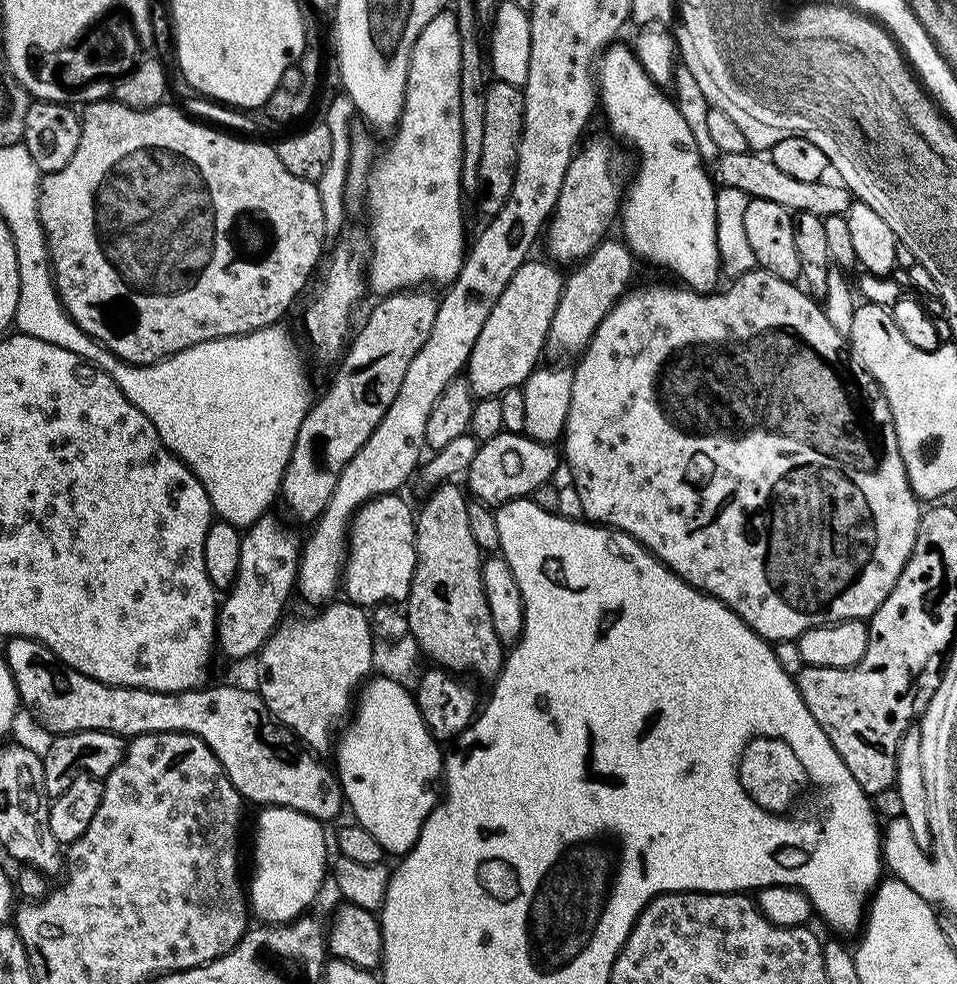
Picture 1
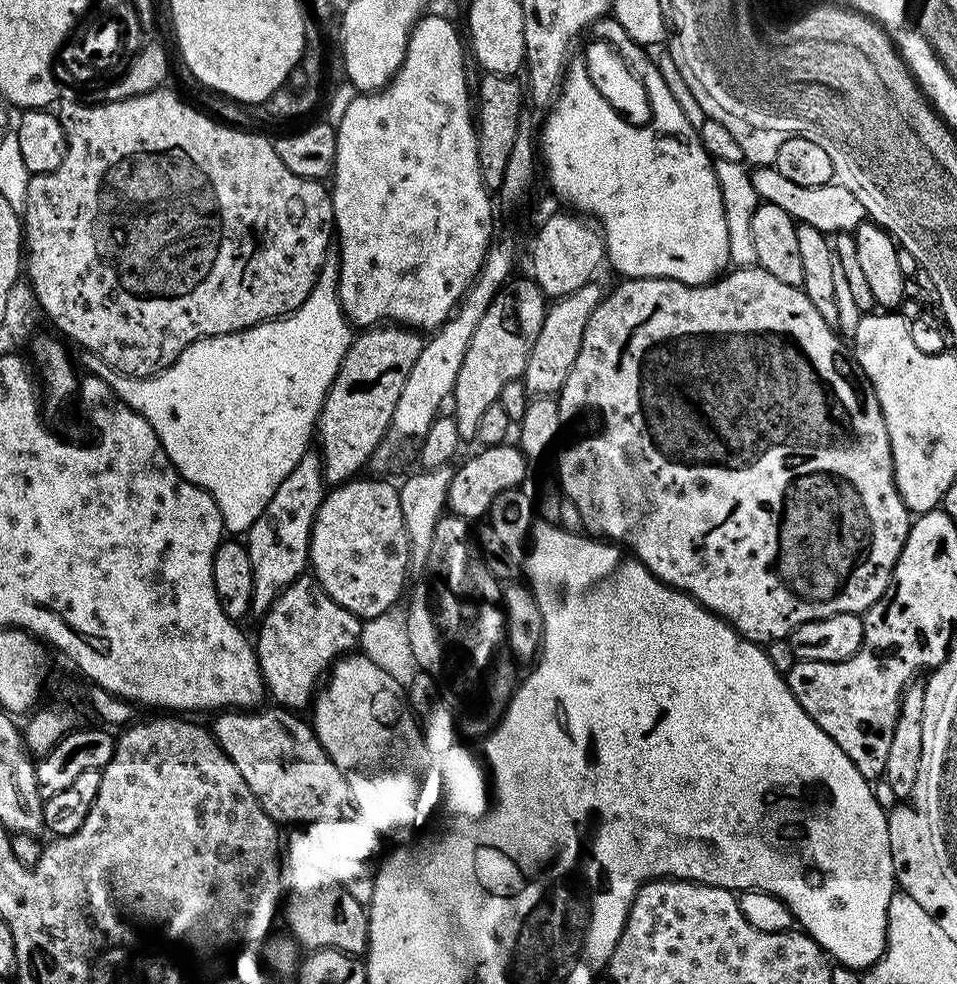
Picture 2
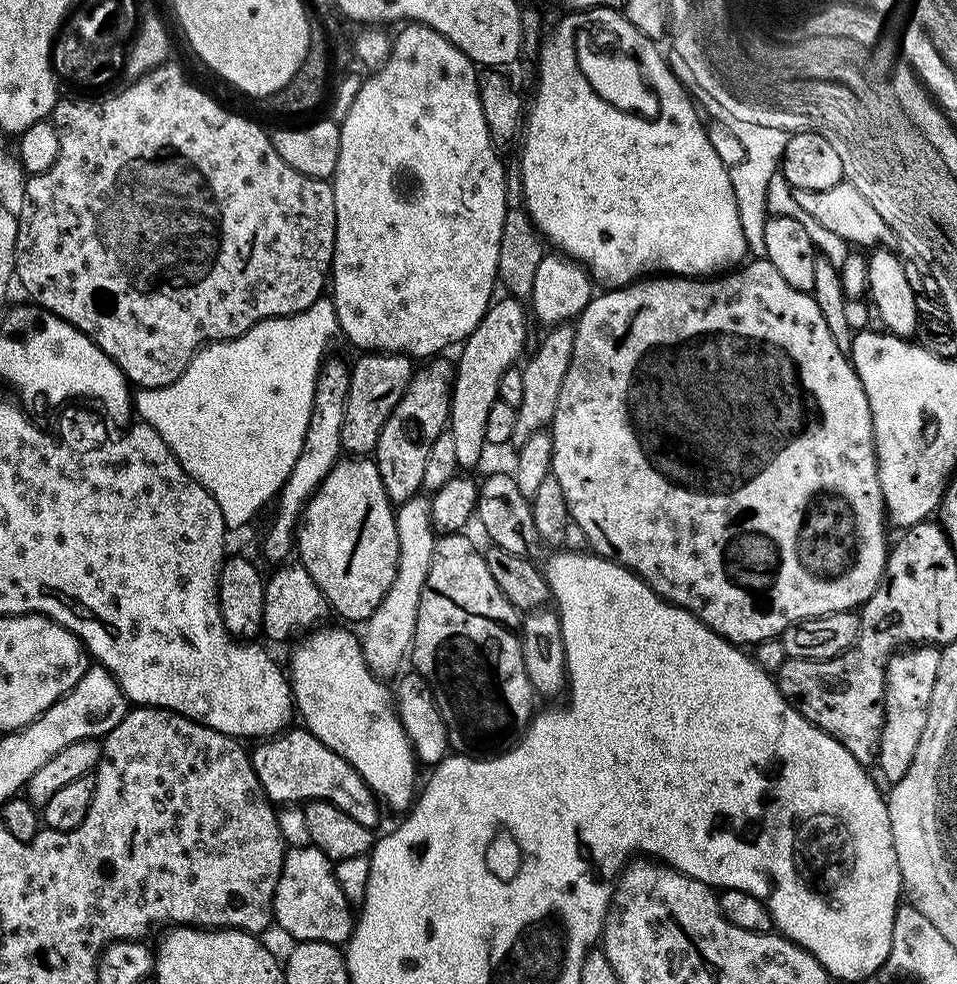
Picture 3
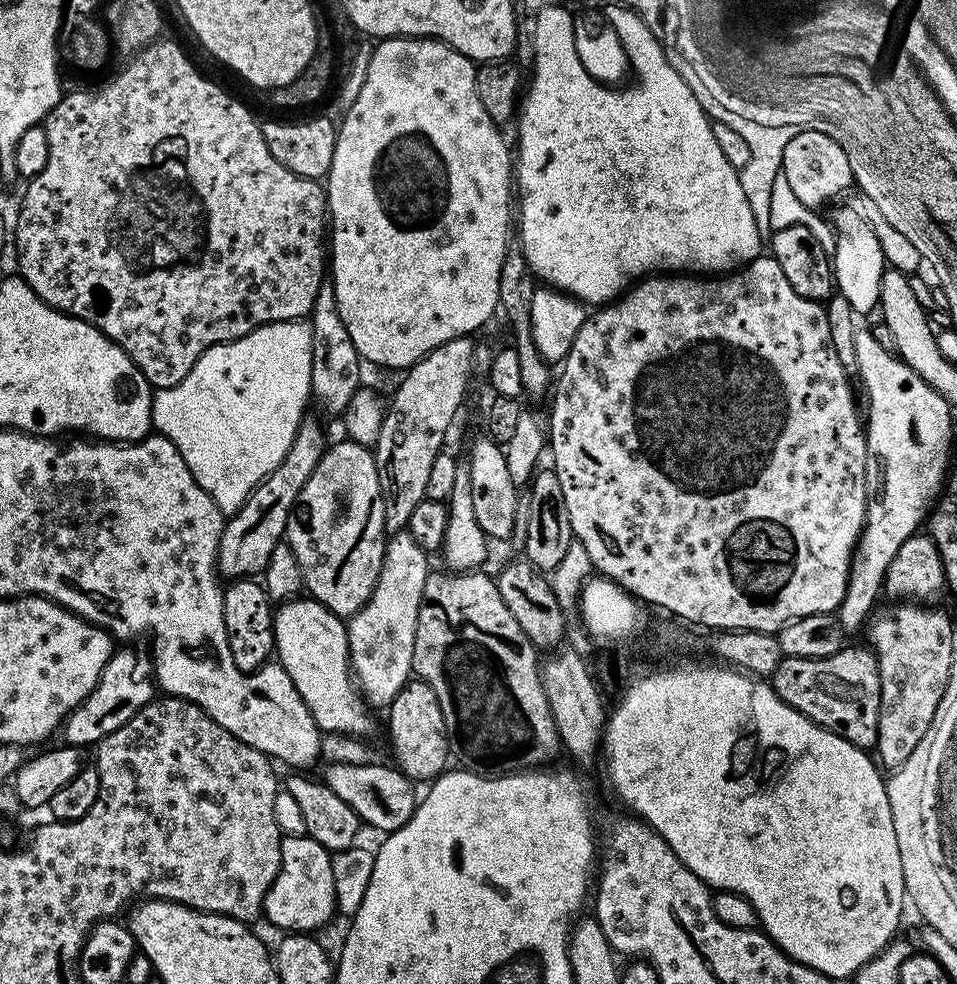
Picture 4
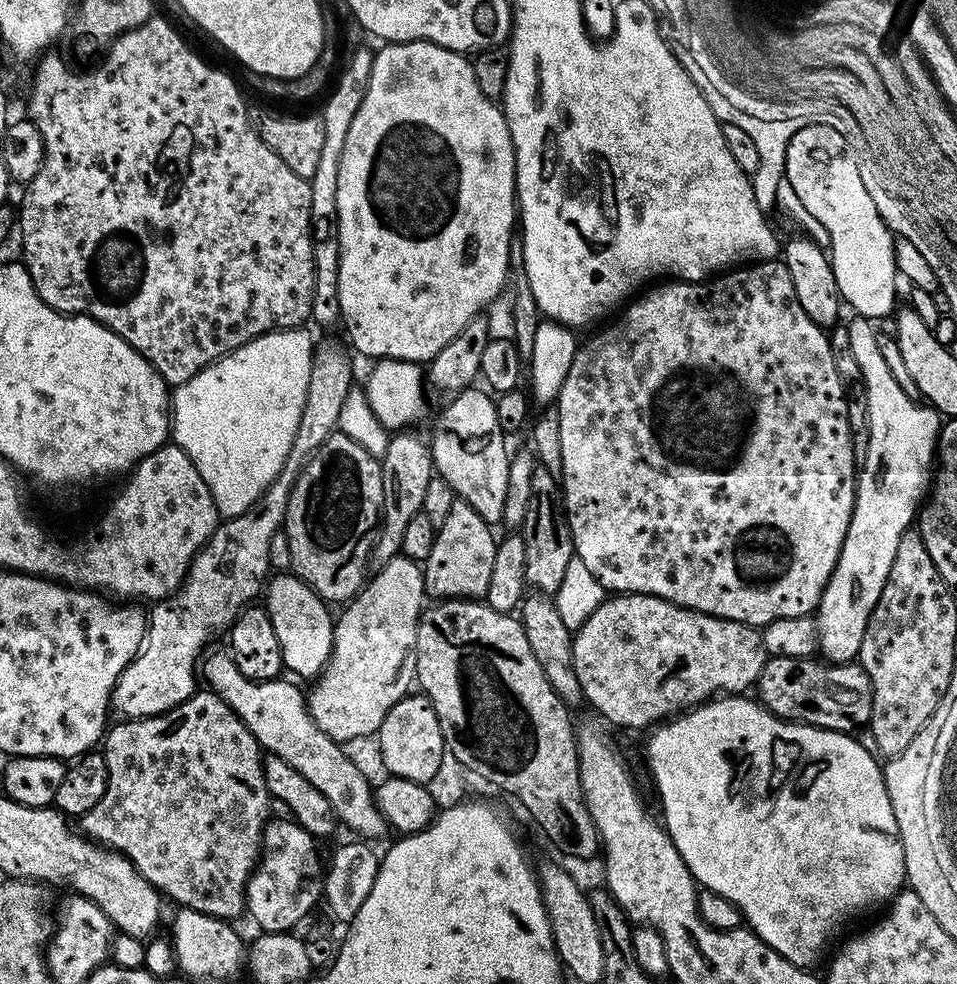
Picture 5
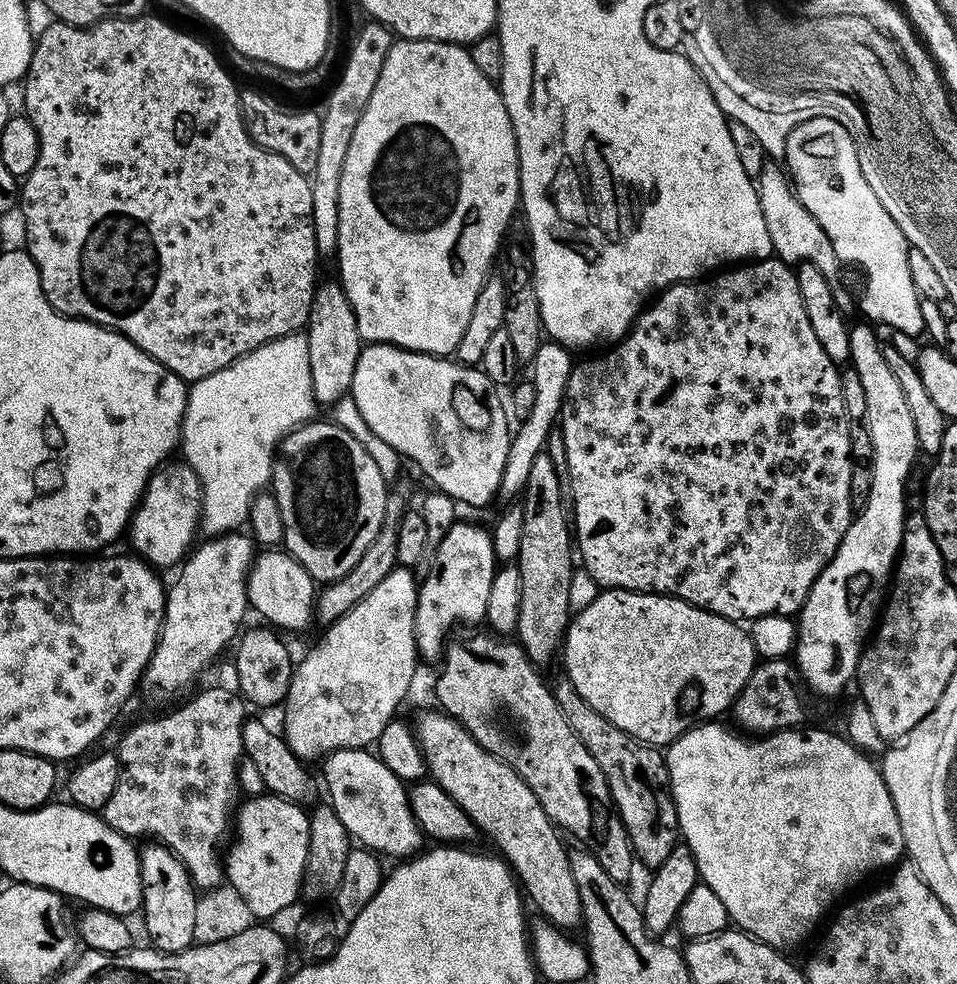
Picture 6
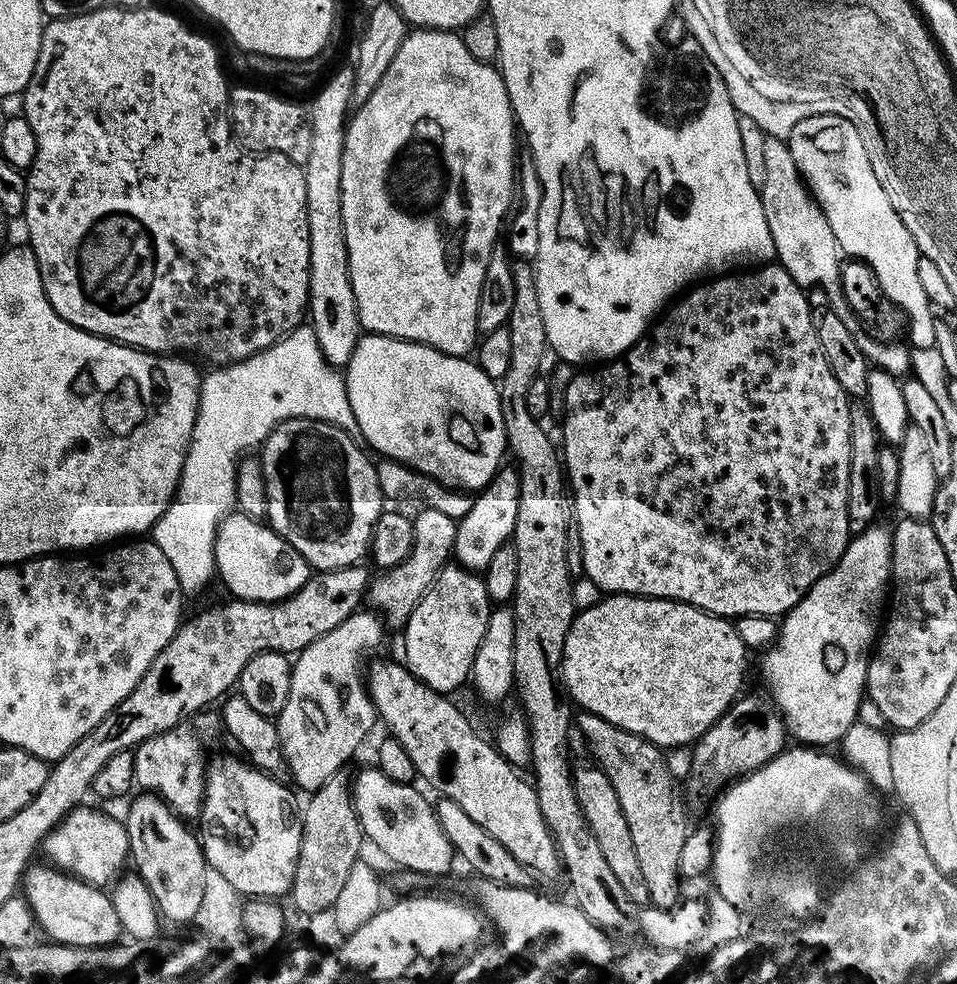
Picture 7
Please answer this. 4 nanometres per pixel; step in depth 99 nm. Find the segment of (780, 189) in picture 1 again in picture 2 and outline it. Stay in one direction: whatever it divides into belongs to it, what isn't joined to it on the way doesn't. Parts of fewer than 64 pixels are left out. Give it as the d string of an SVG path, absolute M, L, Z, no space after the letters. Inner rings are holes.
M775 166L756 169L753 167L750 175L757 197L763 203L782 206L782 210L786 210L786 214L790 214L793 220L799 223L814 226L826 234L855 233L856 227L865 223L866 213L862 202L858 202L856 192L848 189L844 182L798 186L798 182L790 182L790 178L783 176Z

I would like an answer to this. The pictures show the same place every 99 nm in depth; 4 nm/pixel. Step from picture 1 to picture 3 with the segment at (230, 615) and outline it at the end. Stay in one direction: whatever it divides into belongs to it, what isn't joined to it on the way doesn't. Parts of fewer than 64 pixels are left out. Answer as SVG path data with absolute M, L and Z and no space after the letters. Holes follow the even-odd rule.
M329 355L320 366L320 373L316 376L314 402L310 410L310 422L306 426L306 438L302 442L302 450L275 497L276 513L268 524L268 533L264 536L264 552L270 559L280 562L285 559L288 551L293 551L294 537L298 532L298 525L304 515L304 507L318 490L318 486L330 474L330 470L342 458L342 422L346 414L346 398L350 384L349 361L339 360Z

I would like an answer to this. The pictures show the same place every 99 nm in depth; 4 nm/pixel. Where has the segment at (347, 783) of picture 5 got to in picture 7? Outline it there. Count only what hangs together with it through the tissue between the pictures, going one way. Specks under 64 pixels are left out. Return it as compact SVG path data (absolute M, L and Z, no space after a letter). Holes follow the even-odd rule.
M369 766L369 768L362 769L357 776L354 776L350 787L352 789L352 805L367 843L369 845L372 843L386 859L393 860L398 866L397 869L406 872L421 872L425 878L444 876L451 870L454 853L450 838L446 838L446 834L436 818L433 801L431 799L428 801L416 789L416 786L394 782L390 778L386 778L386 774L382 774L379 768Z

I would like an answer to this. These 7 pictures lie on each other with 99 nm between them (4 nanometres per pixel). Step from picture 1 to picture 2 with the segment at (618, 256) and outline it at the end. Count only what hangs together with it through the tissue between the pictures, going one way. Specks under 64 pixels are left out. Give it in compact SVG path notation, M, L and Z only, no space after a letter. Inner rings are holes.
M593 282L574 290L574 294L557 296L547 305L542 330L538 330L538 338L534 338L534 346L530 350L530 358L526 358L526 370L522 377L526 390L533 397L559 393L566 382L578 358L578 350L582 350L582 334L586 334L586 322L590 322L590 314L594 314L606 295L605 289L600 289L598 284Z

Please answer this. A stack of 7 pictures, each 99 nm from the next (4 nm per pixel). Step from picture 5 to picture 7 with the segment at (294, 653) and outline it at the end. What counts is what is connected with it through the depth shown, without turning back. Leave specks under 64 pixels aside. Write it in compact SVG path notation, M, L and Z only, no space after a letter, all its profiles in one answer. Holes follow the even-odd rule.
M238 510L228 513L216 531L216 576L238 600L272 604L292 596L307 582L310 569L294 546L290 546L267 523Z

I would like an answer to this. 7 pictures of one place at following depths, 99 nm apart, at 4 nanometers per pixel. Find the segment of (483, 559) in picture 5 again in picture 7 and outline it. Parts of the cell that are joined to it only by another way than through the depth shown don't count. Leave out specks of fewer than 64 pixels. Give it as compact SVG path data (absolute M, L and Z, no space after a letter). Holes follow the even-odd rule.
M459 566L441 568L430 590L426 590L404 623L404 667L435 692L452 694L455 688L467 685L492 609L483 579L475 571Z

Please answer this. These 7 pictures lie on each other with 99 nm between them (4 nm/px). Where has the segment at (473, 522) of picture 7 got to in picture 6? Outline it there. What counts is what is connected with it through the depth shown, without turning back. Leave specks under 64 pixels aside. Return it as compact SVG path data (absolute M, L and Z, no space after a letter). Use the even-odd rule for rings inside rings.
M541 342L538 346L538 354L534 354L534 358L530 362L530 379L534 386L534 406L530 409L530 414L526 414L520 421L520 429L515 429L514 435L508 442L508 453L506 454L506 466L502 474L502 482L500 483L499 495L512 496L508 498L516 498L523 493L526 486L526 478L530 478L530 466L534 466L534 458L542 455L542 449L548 440L548 433L555 429L558 424L560 415L560 407L564 404L564 395L566 394L566 386L570 382L570 374L572 373L572 365L574 363L573 353L565 348L563 344L555 342Z

